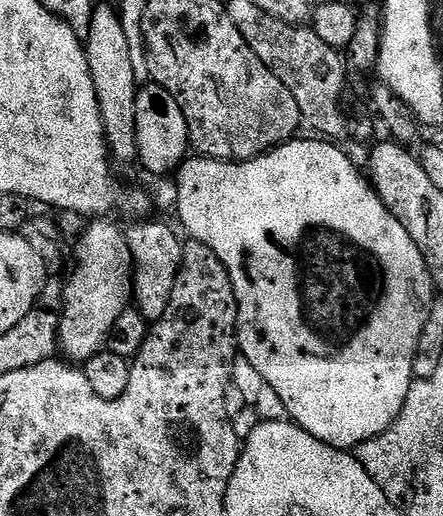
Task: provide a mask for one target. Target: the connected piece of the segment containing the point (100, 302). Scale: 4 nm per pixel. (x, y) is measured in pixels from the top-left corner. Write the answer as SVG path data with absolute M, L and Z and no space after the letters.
M101 217L93 223L81 235L77 243L77 264L73 272L63 283L63 294L59 304L59 322L57 324L57 338L62 352L70 355L73 361L84 361L96 355L106 346L109 330L119 317L130 306L133 297L133 258L131 249L125 240L125 231L109 223L108 218Z

